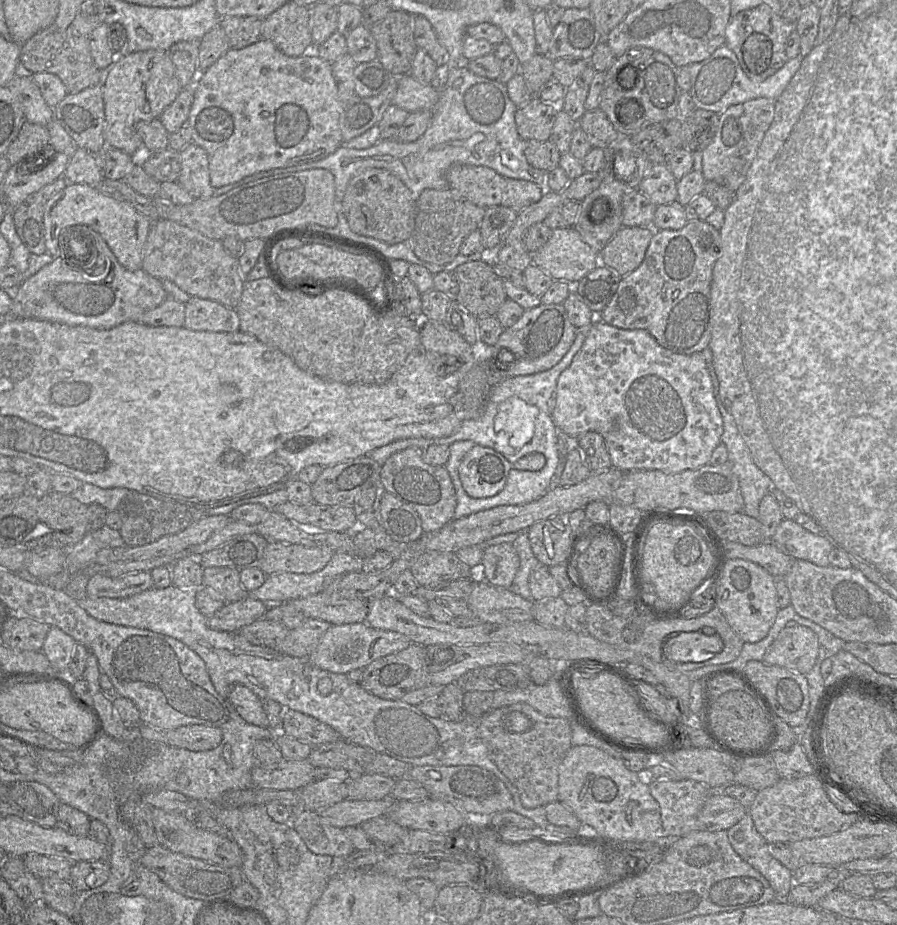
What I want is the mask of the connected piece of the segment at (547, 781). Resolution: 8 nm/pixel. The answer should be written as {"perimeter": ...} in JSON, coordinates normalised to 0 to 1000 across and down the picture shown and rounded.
{"perimeter":[[[579,759],[547,766],[536,775],[517,769],[516,779],[531,783],[546,821],[577,853],[584,872],[598,874],[622,866],[622,830],[638,808],[633,778],[605,774],[590,761]]]}

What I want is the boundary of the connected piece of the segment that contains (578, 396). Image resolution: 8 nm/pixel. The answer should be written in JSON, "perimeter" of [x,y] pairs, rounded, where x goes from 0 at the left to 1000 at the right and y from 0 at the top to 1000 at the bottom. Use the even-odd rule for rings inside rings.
{"perimeter":[[[663,345],[648,377],[641,384],[638,392],[623,406],[619,428],[615,454],[622,466],[628,466],[637,472],[644,474],[653,467],[666,467],[673,474],[681,495],[681,506],[693,510],[710,508],[736,508],[740,511],[758,511],[767,507],[777,507],[790,501],[795,486],[804,479],[806,453],[799,440],[795,413],[781,381],[770,384],[749,382],[734,372],[730,365],[720,357],[696,357],[683,354]]]}

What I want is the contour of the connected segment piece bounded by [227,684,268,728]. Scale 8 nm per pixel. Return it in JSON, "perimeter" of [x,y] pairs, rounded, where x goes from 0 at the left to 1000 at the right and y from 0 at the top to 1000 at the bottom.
{"perimeter":[[[260,741],[253,758],[275,782],[299,787],[299,776],[292,757],[273,742]]]}

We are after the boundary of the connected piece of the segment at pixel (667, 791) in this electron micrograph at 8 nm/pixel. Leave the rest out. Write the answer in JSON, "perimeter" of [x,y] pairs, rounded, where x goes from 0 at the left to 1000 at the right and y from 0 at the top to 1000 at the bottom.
{"perimeter":[[[770,842],[728,843],[724,853],[736,872],[739,902],[754,905],[776,898],[776,882],[795,856]]]}

